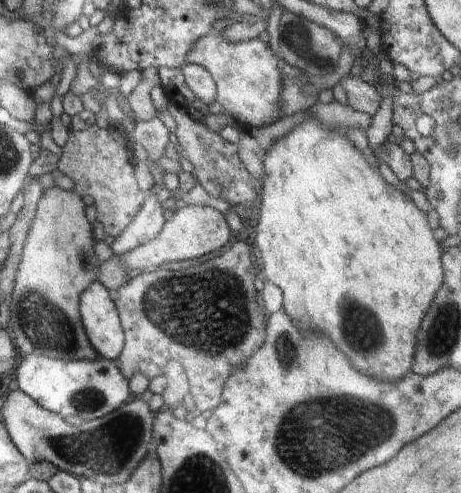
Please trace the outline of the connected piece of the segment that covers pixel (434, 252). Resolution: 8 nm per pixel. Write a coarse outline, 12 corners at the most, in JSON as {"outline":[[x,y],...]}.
{"outline":[[306,116],[263,155],[284,311],[400,379],[444,281],[428,219]]}

